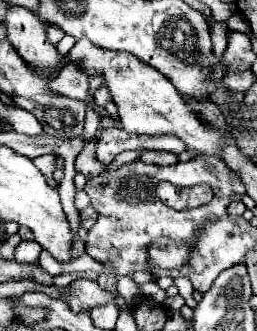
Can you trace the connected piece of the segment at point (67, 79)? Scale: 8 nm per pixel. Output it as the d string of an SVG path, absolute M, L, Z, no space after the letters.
M63 66L51 82L51 90L69 98L77 98L83 102L89 102L89 84L87 84L87 74L79 74L75 66Z

